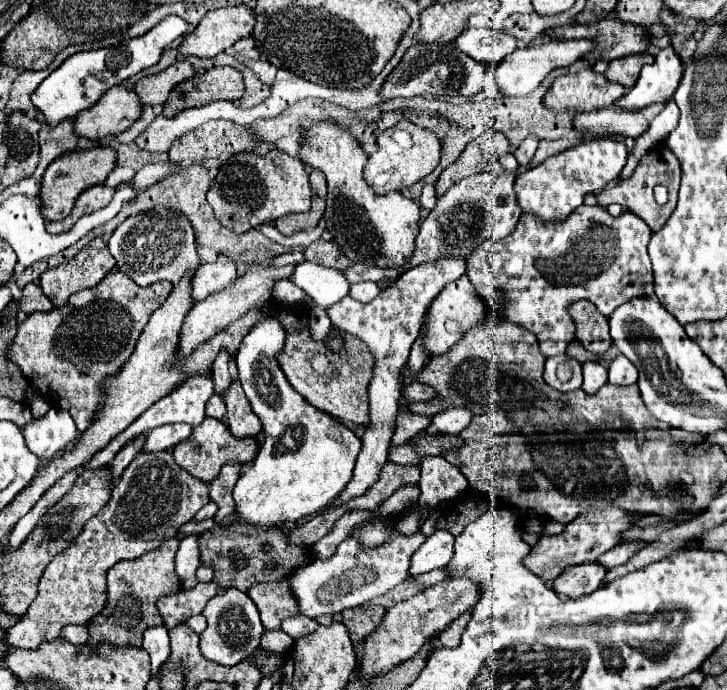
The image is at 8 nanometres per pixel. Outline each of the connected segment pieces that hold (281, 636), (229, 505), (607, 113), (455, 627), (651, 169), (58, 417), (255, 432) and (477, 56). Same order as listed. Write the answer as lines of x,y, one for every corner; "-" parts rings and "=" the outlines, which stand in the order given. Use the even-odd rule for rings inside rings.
273,630
273,632
265,632
261,638
261,648
263,650
271,650
271,652
287,652
293,646
293,638
289,634
285,634
283,630
=
230,462
221,469
219,476
211,482
209,486
209,496
213,502
219,504
219,512
215,516
217,522
221,522
225,516
233,514
235,508
233,508
233,498
231,498
231,492
233,492
233,486
237,482
242,472
242,465
237,462
=
593,110
581,112
575,118
575,126
587,128
595,134
603,132
619,132
623,136
639,136
647,130
649,122
641,112
625,112
625,110
=
463,612
457,620
453,620
453,624
449,624
449,626
439,634
441,644
447,646
447,648
459,646
459,644
461,644
461,634
463,634
469,618
471,618
471,612
=
665,144
655,146
651,152
647,152
647,154
641,158
641,162
639,162
639,166
637,166
637,170
633,172
631,178
623,180
623,182
617,184
615,188
605,188
603,192
599,192
599,194
597,194
597,204
599,204
599,206
609,206
609,204
613,204
613,202
617,202
617,204
623,206
623,210
629,210
629,212
637,214
639,218
643,218
643,220
649,224
649,228
651,228
653,232
657,232
657,230
661,230
661,226
665,224
665,220
671,216
671,212
673,212
673,208
675,208
675,204
677,204
679,176
681,176
681,168
679,168
677,156
673,156
673,152
669,152
669,148
667,148
-
657,184
663,184
663,186
669,190
669,200
667,200
667,204
663,204
663,206
659,206
659,204
655,202
655,196
653,196
653,188
655,188
=
53,406
43,418
31,420
23,428
23,434
27,448
35,452
41,460
51,460
57,452
65,450
77,440
77,428
69,412
=
233,380
229,388
223,392
223,400
227,404
227,426
233,436
259,436
261,420
257,420
255,412
249,408
249,400
243,394
239,380
=
465,28
453,44
457,44
457,48
461,48
461,52
471,56
473,60
485,62
487,66
499,64
517,48
513,36
489,28

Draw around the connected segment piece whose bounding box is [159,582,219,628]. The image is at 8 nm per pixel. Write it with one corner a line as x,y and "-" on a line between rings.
215,582
197,584
189,590
181,590
173,596
165,596
159,600
159,614
163,616
163,624
167,628
173,628
181,624
185,618
193,614
201,614
201,608
205,608
207,600
217,594
219,586

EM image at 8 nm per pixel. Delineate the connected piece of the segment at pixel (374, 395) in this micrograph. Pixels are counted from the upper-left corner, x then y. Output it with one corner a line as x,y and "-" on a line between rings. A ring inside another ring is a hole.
449,256
437,262
425,262
403,272
387,290
381,290
373,302
361,304
351,296
345,296
343,300
329,308
329,318
333,326
361,338
375,358
373,378
369,384
369,424
365,426
365,434
361,438
363,448
359,452
353,478
345,486
345,492
341,492
341,496
333,504
341,504
363,494
377,480
389,456
389,444
395,432
395,418
399,414
401,398
401,370
407,364
409,350
419,336
423,316
433,298
443,290
445,284
457,280
461,274
465,274
465,260
457,256

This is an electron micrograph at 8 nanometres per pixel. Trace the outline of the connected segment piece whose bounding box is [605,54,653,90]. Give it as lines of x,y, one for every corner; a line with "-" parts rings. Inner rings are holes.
637,54
637,56
623,56
621,60
611,60
607,70
605,70
605,78
609,82
623,84
629,90
637,82
639,70
645,62
651,64
653,56
651,54

